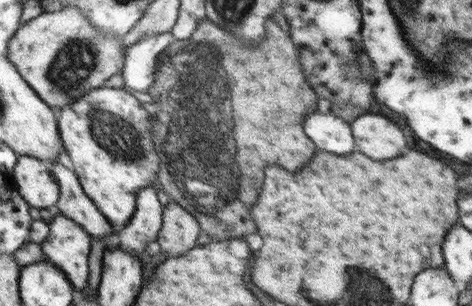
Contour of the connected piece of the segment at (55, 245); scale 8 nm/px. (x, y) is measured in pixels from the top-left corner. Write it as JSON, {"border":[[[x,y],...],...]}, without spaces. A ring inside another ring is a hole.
{"border":[[[61,212],[54,216],[49,225],[49,237],[41,244],[48,260],[69,276],[76,289],[85,289],[90,280],[93,236]]]}

